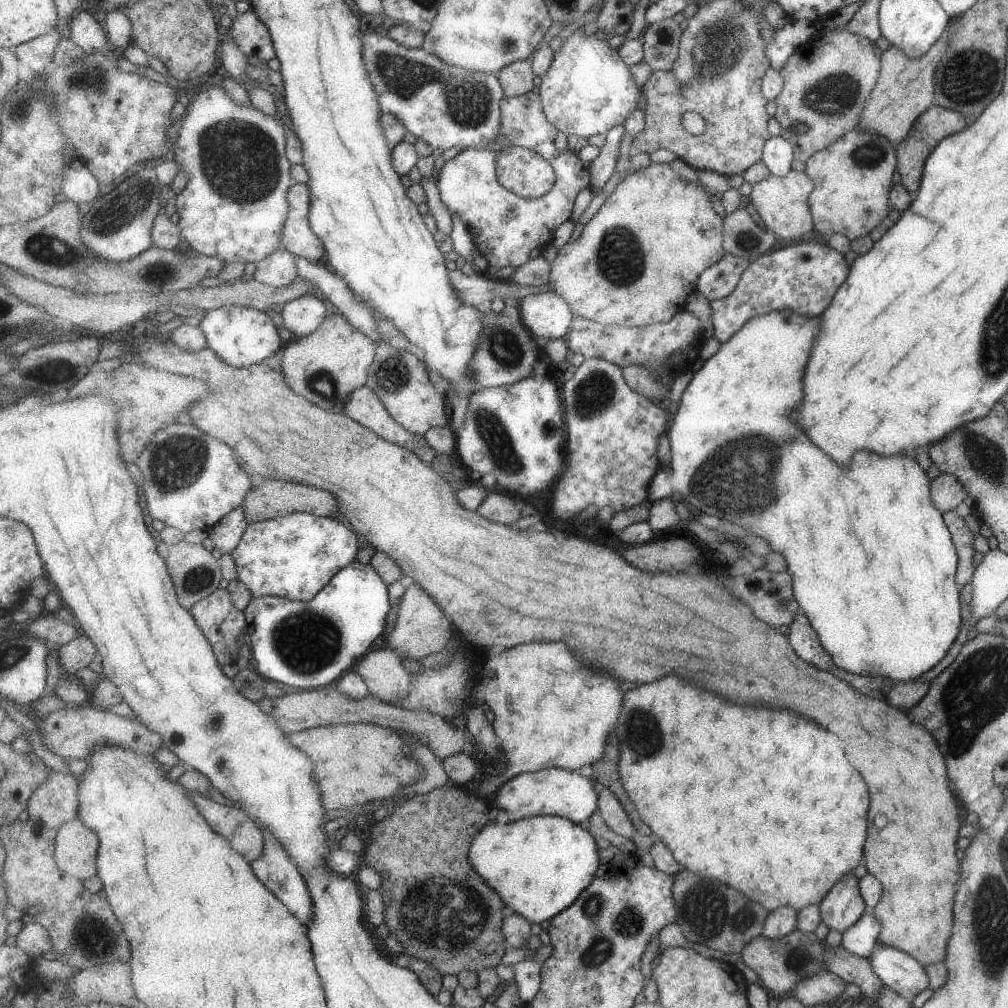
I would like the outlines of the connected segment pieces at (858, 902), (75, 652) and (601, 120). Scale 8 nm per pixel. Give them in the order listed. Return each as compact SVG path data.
M853 872L837 879L836 884L829 888L817 905L820 920L829 930L837 932L843 932L851 927L867 908L860 895L859 879Z
M81 632L71 642L58 647L58 661L65 670L65 675L74 679L74 672L89 666L93 660L98 659L97 646Z
M577 31L565 40L563 40L563 45L560 50L555 52L555 58L552 67L547 71L547 74L543 77L542 84L540 86L539 94L544 101L544 111L548 116L548 119L565 135L576 134L577 136L582 136L585 139L589 136L595 136L595 134L607 134L612 128L623 125L624 122L632 115L633 111L636 111L639 106L643 104L643 88L637 84L636 78L632 75L631 67L623 60L623 57L618 51L617 42L611 42L607 40L607 37L603 36L601 33L596 32L594 36L583 36L582 32L580 34Z

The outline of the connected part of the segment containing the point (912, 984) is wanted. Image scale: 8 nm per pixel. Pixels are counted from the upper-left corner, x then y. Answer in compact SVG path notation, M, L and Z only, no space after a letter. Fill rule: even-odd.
M875 943L868 956L875 976L911 1003L928 986L928 976L920 961L895 947Z

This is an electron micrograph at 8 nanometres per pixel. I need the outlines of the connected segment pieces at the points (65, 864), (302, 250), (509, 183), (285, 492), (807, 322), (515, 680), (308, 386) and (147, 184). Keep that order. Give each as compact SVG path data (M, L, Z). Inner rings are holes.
M78 816L60 828L56 838L56 861L61 870L75 879L97 876L99 836Z
M295 183L288 190L290 211L282 236L283 247L309 262L322 262L325 256L324 240L312 229L309 213L312 192L307 183Z
M499 148L497 166L500 183L526 199L538 199L556 185L553 164L531 149Z
M264 479L258 486L252 487L246 499L243 500L243 509L246 510L247 522L274 519L291 513L313 513L321 517L339 516L337 498L321 488L313 488L303 483L282 481L281 479Z
M789 310L766 312L764 315L749 319L731 339L720 343L716 353L709 360L704 361L702 367L693 374L683 392L678 410L667 430L671 445L670 464L669 467L660 469L653 477L648 498L654 502L667 499L671 494L683 494L685 500L689 500L689 504L693 504L699 510L705 510L705 514L718 518L720 522L715 529L725 536L741 539L750 533L766 540L770 550L779 553L785 559L786 571L792 580L792 593L798 608L801 614L808 618L817 636L820 637L820 643L837 667L853 674L884 677L892 682L919 679L923 672L927 672L945 656L960 628L961 609L958 594L960 590L955 581L958 563L956 548L950 532L947 532L948 527L944 523L943 514L932 500L929 500L930 486L927 486L929 480L925 472L917 466L914 458L909 458L907 454L883 458L879 454L861 450L857 452L857 456L853 456L853 464L849 464L849 468L837 466L827 454L815 448L815 444L811 444L807 436L787 418L789 410L801 404L801 396L803 396L801 376L809 358L813 336L817 334L819 324L821 324L819 320L819 316L803 317Z
M531 642L531 644L523 644L523 646L517 646L517 648L511 648L511 650L505 650L501 652L499 656L495 658L489 658L486 660L483 666L479 666L477 672L477 684L476 694L479 697L483 697L487 706L491 708L495 714L495 720L493 722L494 729L496 730L497 736L500 740L500 746L507 758L511 760L511 766L507 772L503 772L503 776L507 780L511 780L513 776L521 774L521 772L533 772L540 771L541 769L547 769L551 767L561 767L562 769L569 769L570 771L586 770L596 760L603 758L603 751L606 745L606 740L612 733L611 730L615 731L615 724L619 720L619 714L621 714L621 708L623 708L623 692L619 690L619 680L615 678L607 678L605 674L591 674L591 668L585 668L575 656L573 652L569 650L569 646L565 642L557 642L557 644L549 644L549 642Z
M330 314L321 326L309 336L299 337L296 342L291 341L284 348L281 359L281 368L288 378L291 388L309 399L313 404L333 412L343 412L343 406L349 395L359 387L368 384L369 369L376 359L378 344L357 330L349 319L343 314Z
M156 163L146 164L134 175L127 177L106 195L99 197L91 212L84 214L82 239L89 250L98 257L116 263L124 263L139 256L153 244L152 228L155 219L163 213L161 192L165 185L159 180Z

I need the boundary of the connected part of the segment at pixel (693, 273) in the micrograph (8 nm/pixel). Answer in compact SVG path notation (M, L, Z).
M651 162L648 167L635 172L628 172L616 186L615 190L604 200L600 209L583 228L580 237L574 241L568 241L558 251L556 259L552 262L550 284L571 305L572 311L577 317L583 317L604 325L621 325L622 327L644 327L645 325L668 323L679 311L685 310L687 296L691 292L697 292L698 280L707 268L712 267L723 256L721 248L721 218L713 212L711 195L706 192L703 184L689 182L682 178L671 168L671 164Z

